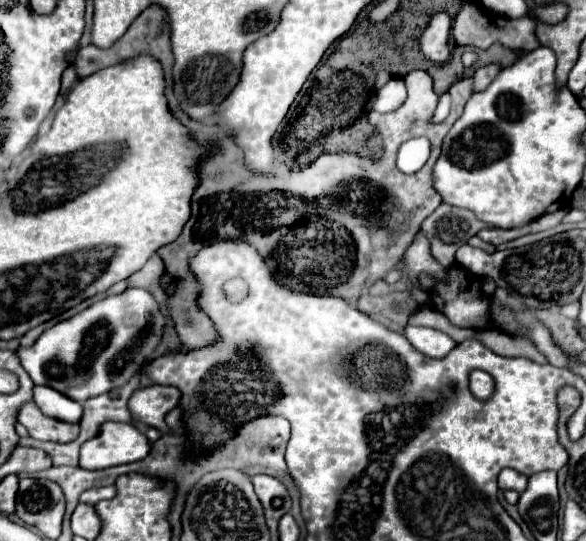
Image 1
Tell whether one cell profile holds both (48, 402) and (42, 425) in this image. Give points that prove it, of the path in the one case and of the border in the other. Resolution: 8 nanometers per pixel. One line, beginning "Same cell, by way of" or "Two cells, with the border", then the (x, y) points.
Two cells, with the border (33, 399), (35, 404), (41, 409), (41, 412), (46, 416), (78, 424)

